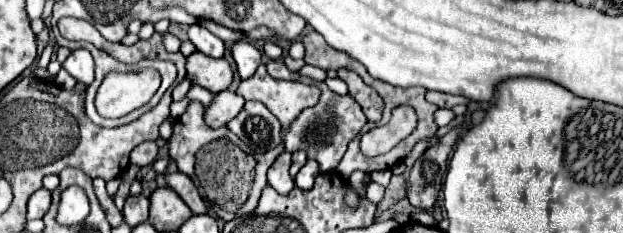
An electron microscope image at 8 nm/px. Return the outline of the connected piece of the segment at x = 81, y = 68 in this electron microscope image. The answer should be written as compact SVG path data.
M84 48L74 50L66 58L66 62L62 64L62 68L70 76L74 76L78 82L82 82L86 86L92 84L92 80L94 80L94 60L92 60L92 54L88 50L84 50Z

